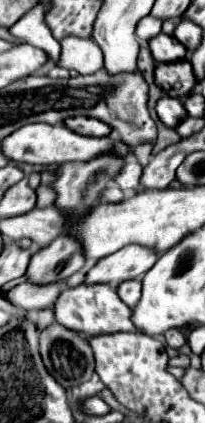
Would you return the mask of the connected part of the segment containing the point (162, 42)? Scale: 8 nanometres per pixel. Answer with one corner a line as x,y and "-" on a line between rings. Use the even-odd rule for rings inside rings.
159,33
155,39
151,39
149,45
155,61
159,63
177,63
187,59
189,55
189,49
183,43
177,43
177,39
167,33

